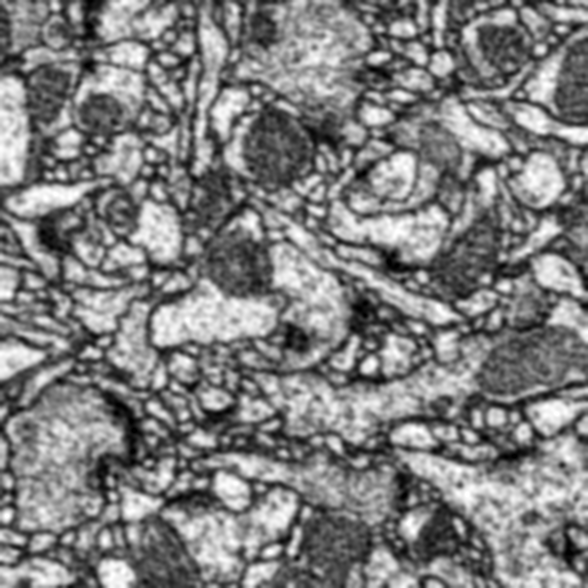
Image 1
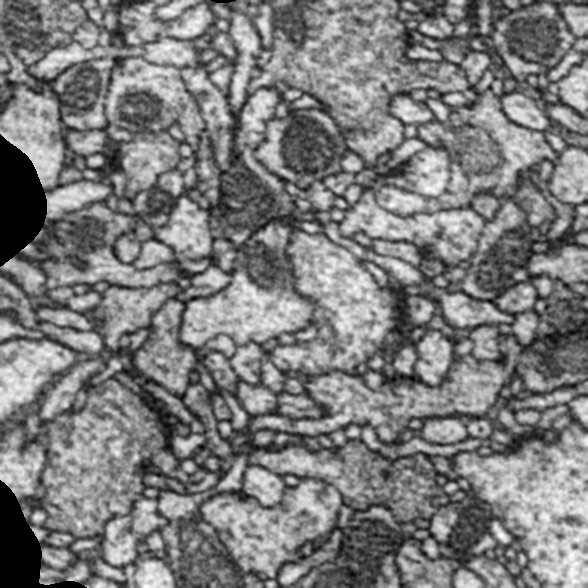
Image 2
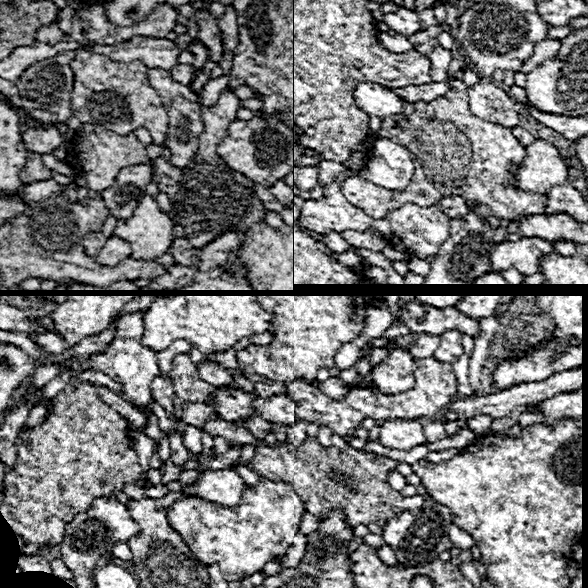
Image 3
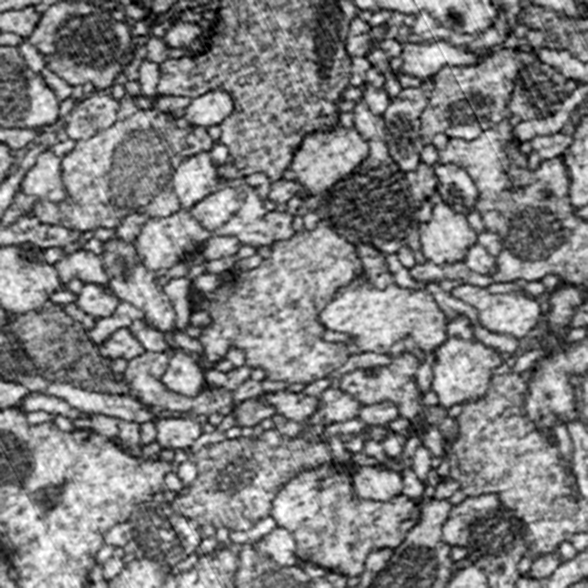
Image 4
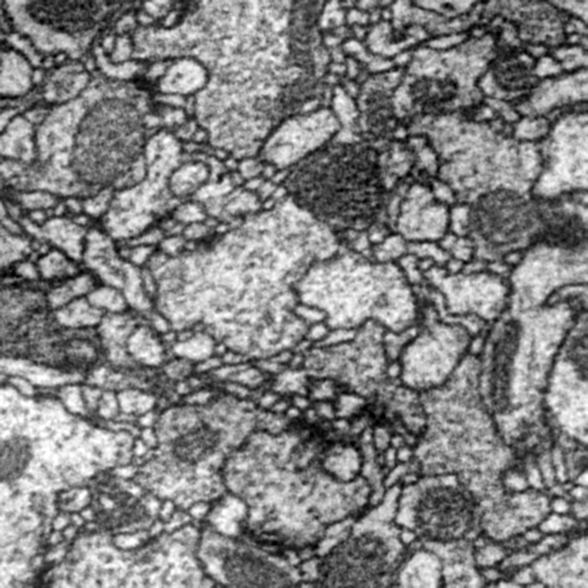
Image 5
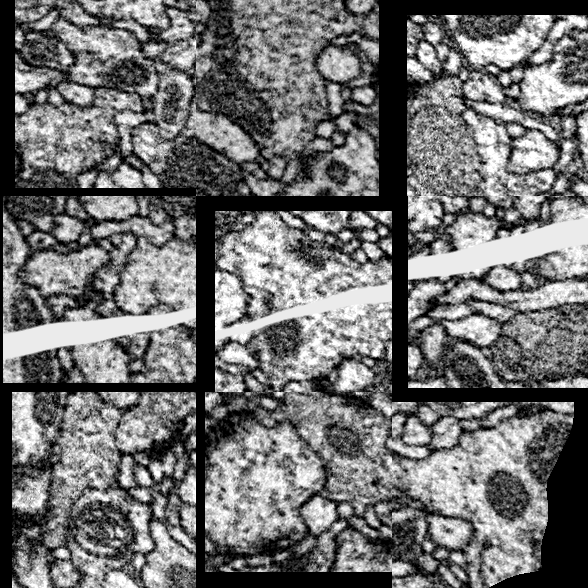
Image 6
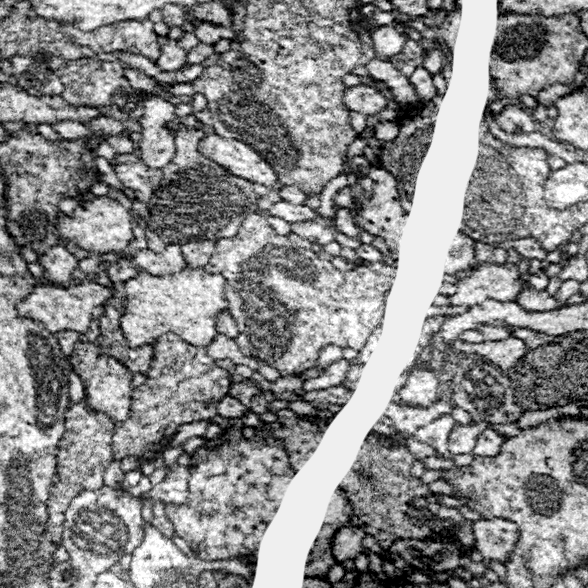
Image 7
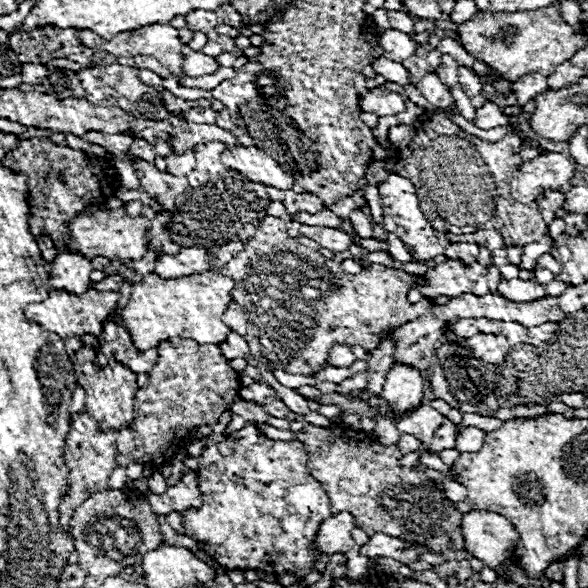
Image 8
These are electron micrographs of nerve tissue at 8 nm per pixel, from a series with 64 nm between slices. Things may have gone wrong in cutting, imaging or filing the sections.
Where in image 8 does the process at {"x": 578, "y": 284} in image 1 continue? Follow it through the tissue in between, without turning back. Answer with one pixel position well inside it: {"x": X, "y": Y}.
{"x": 450, "y": 278}

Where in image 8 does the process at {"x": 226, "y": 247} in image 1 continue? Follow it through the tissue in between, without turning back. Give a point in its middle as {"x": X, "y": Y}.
{"x": 192, "y": 307}

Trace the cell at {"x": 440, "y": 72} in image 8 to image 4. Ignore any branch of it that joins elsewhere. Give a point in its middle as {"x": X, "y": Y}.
{"x": 155, "y": 51}

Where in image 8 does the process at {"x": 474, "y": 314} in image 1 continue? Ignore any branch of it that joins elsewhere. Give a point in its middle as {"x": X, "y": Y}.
{"x": 519, "y": 290}

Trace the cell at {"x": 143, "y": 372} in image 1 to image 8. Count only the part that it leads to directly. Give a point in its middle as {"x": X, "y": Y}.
{"x": 110, "y": 392}

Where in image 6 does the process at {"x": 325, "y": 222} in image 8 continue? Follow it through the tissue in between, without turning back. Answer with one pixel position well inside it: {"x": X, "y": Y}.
{"x": 265, "y": 189}

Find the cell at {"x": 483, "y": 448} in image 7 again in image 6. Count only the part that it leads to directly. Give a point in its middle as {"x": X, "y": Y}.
{"x": 447, "y": 432}

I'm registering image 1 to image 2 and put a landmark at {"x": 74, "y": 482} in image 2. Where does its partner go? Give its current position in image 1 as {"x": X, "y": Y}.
{"x": 39, "y": 483}

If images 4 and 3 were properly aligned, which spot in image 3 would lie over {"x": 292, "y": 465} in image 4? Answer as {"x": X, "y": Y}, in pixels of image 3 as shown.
{"x": 293, "y": 467}

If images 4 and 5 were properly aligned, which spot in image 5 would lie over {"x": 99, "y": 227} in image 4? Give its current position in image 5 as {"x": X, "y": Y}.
{"x": 68, "y": 194}

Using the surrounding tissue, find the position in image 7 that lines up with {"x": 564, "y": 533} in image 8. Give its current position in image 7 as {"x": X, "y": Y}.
{"x": 576, "y": 537}

